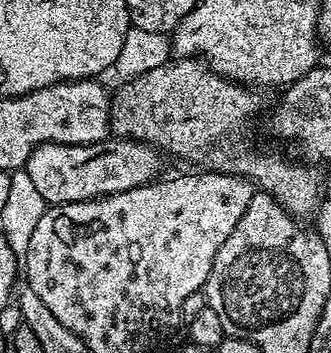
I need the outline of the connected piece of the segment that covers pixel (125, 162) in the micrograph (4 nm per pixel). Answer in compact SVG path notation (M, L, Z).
M112 136L89 146L44 142L34 148L34 152L28 157L26 169L44 203L48 206L61 206L85 202L91 198L105 198L157 181L161 177L160 158L162 159L161 151L154 146Z

